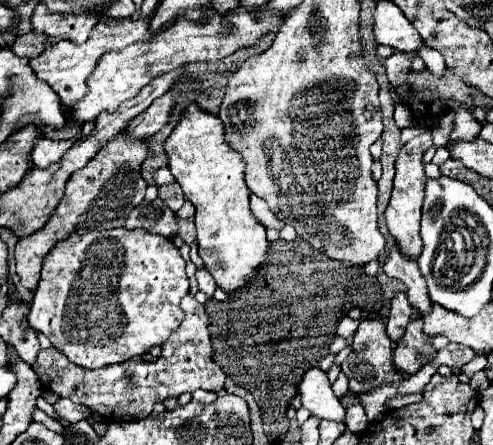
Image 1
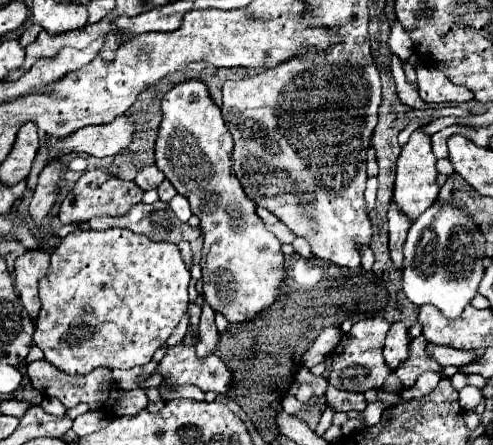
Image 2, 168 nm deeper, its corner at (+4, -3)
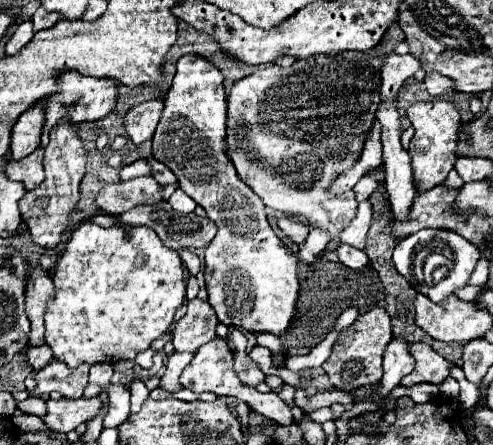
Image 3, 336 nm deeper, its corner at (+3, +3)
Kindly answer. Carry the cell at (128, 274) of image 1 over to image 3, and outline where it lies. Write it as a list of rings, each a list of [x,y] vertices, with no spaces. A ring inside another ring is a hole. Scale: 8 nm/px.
[[[85,221],[85,223],[81,223],[79,227],[73,229],[65,251],[63,251],[63,255],[57,261],[57,269],[53,269],[53,283],[55,283],[55,299],[47,305],[47,313],[45,313],[45,327],[47,327],[45,341],[47,341],[47,345],[51,347],[51,351],[55,353],[55,357],[59,361],[67,363],[69,367],[79,367],[81,363],[95,365],[95,363],[117,363],[117,361],[123,361],[123,359],[135,359],[137,353],[149,349],[153,339],[157,339],[159,335],[167,333],[167,329],[173,323],[175,309],[185,301],[187,273],[183,269],[179,253],[173,251],[173,249],[167,249],[161,243],[161,239],[155,235],[153,229],[149,229],[149,227],[127,227],[127,225],[103,229],[103,227],[99,227],[99,225],[91,223],[91,221]]]

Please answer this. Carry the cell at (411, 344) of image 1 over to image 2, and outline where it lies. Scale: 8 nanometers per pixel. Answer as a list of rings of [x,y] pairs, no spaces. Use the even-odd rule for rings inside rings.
[[[422,335],[414,337],[414,339],[410,341],[408,359],[402,361],[400,367],[394,371],[396,377],[402,381],[404,387],[412,387],[414,381],[416,381],[422,373],[426,373],[426,371],[440,371],[440,369],[442,369],[436,361],[432,361],[432,359],[424,353],[426,343],[428,343],[428,341],[426,341]]]

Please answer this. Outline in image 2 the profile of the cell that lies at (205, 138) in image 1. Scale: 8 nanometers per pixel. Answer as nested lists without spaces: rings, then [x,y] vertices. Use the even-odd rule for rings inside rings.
[[[190,79],[178,83],[162,99],[164,119],[160,123],[160,133],[156,139],[156,165],[166,175],[166,179],[176,187],[180,195],[190,201],[192,213],[200,217],[200,231],[204,237],[202,247],[202,281],[204,299],[210,307],[222,313],[230,323],[240,323],[256,317],[260,311],[268,311],[278,297],[278,287],[286,275],[284,253],[280,251],[280,241],[266,229],[262,219],[256,215],[256,205],[246,197],[238,177],[234,175],[232,159],[232,137],[224,125],[220,107],[208,95],[202,81]]]

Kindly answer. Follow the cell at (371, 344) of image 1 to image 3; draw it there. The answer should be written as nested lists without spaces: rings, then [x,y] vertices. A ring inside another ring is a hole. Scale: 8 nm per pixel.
[[[375,307],[375,309],[359,315],[355,319],[355,323],[351,323],[349,327],[345,327],[339,333],[339,339],[333,347],[331,357],[321,367],[329,375],[333,387],[337,387],[341,391],[351,391],[351,389],[357,389],[363,385],[377,385],[383,375],[383,369],[381,369],[383,351],[391,339],[393,339],[393,333],[391,333],[389,313],[381,307]]]

